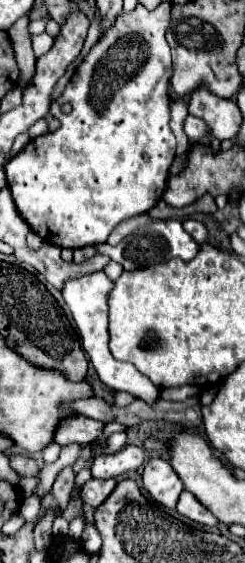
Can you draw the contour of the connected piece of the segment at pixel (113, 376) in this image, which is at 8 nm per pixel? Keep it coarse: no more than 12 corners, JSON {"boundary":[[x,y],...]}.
{"boundary":[[103,271],[67,279],[63,299],[99,379],[153,403],[159,389],[109,351]]}

